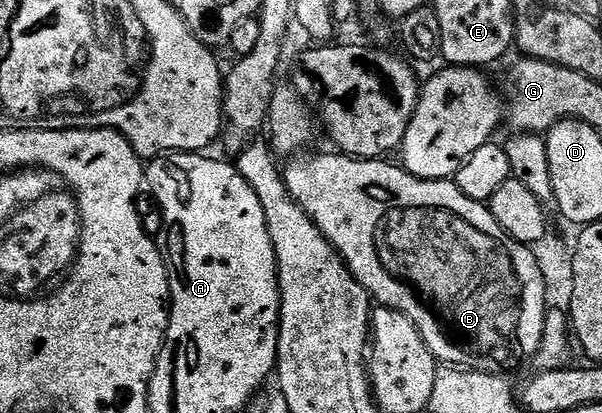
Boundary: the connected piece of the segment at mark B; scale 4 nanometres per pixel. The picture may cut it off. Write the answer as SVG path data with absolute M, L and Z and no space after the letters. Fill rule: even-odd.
M301 153L288 160L284 164L283 174L289 195L315 221L315 225L327 237L327 241L341 255L341 260L349 267L350 273L357 278L359 285L369 292L370 296L380 306L390 307L393 311L403 313L419 329L419 337L431 349L433 356L442 364L460 367L471 371L484 371L498 377L504 376L504 371L513 371L521 367L525 362L536 356L539 345L543 341L543 329L545 328L545 312L547 310L544 301L544 277L540 272L534 255L534 248L524 243L516 243L505 230L495 221L486 204L467 197L457 187L456 182L448 179L420 179L406 171L404 167L396 162L385 163L384 158L380 159L355 159L352 155L309 155Z

